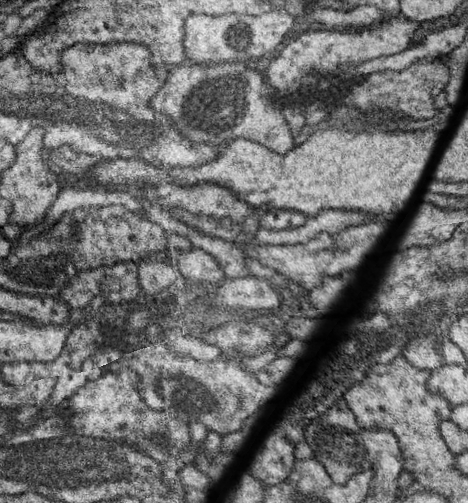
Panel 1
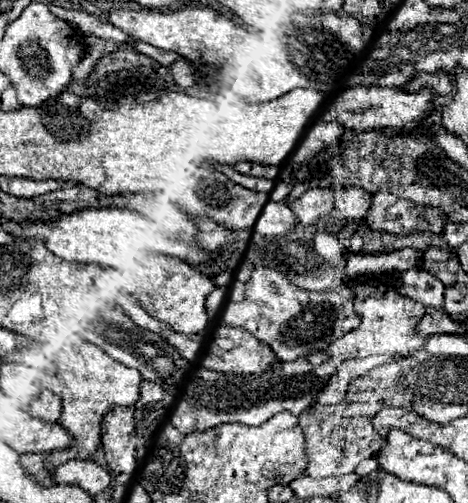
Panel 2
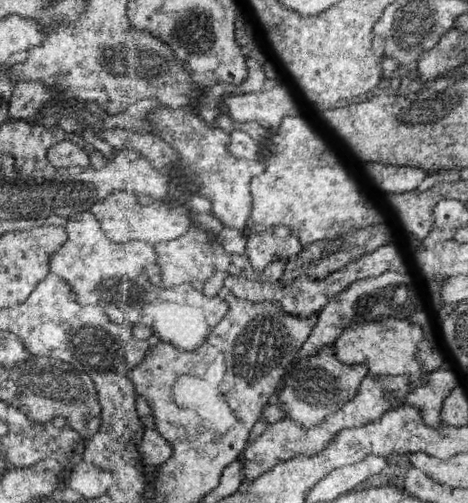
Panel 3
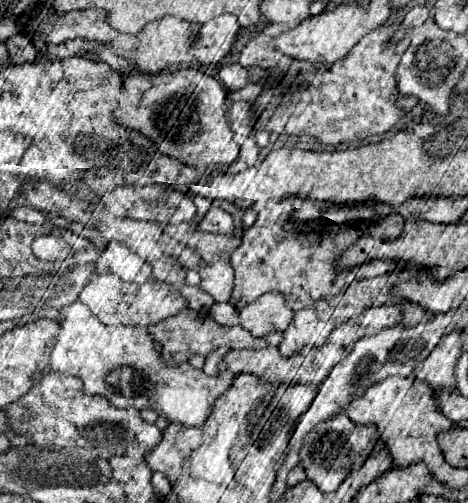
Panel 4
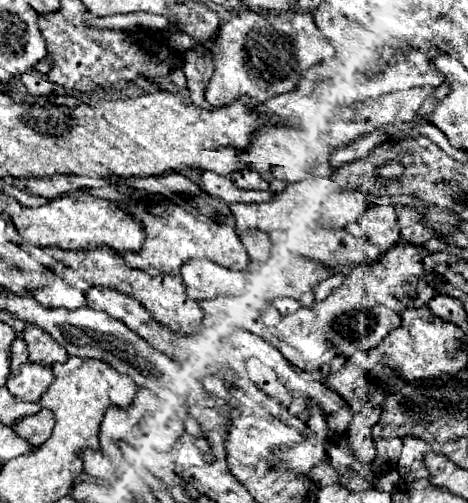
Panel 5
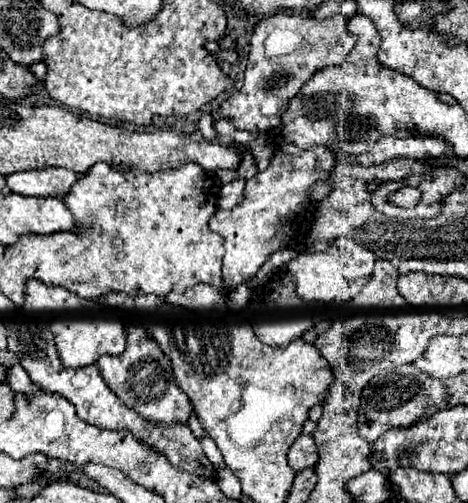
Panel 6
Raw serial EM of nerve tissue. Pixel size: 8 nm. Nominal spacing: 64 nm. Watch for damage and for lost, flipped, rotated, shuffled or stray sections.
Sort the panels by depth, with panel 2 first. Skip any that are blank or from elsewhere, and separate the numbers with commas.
2, 1, 5, 4, 3, 6

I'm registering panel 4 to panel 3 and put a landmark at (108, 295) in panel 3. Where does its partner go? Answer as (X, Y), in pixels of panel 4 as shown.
(110, 382)

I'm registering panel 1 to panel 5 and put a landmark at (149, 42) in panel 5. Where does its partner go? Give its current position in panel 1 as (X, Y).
(340, 86)

